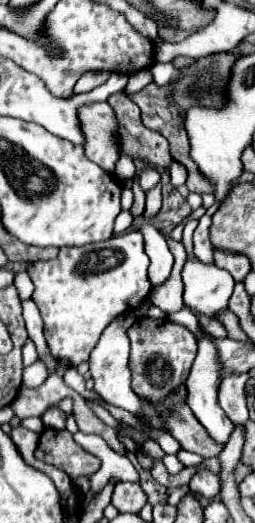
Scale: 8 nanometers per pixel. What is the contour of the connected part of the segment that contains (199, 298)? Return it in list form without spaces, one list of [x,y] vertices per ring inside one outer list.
[[[187,257],[181,279],[185,283],[185,305],[193,313],[217,319],[217,313],[227,309],[235,281],[225,269],[219,269],[215,263],[201,263],[197,257]]]

